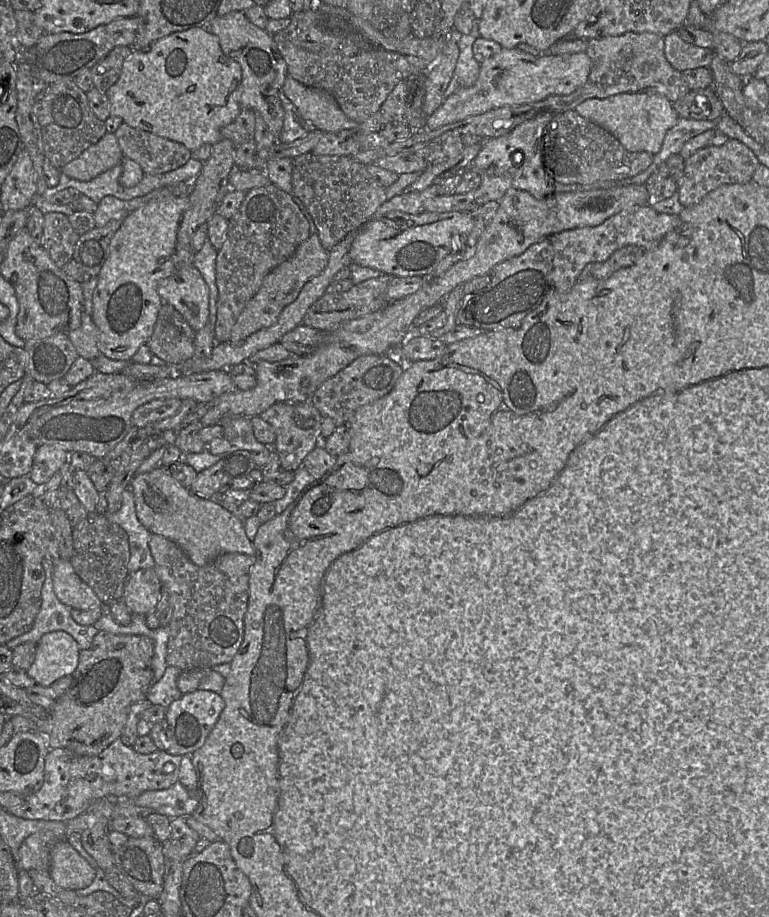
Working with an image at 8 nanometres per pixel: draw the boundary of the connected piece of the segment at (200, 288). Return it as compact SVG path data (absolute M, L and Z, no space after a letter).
M193 264L180 270L174 267L174 273L163 279L157 290L162 301L179 312L195 332L206 325L209 288Z

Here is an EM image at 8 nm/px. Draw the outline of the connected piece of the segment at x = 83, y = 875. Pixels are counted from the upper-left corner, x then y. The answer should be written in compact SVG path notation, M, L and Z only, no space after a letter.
M59 840L53 846L49 873L60 888L70 890L89 886L96 875L95 869L67 840Z

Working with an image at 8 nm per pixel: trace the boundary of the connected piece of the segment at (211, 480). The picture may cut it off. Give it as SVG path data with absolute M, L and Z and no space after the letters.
M238 450L220 459L213 466L199 472L190 490L201 498L210 499L225 485L248 477L257 468L251 452Z

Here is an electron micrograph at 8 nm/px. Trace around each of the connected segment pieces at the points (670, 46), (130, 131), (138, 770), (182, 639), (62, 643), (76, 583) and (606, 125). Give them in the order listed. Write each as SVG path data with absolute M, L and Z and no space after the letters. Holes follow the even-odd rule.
M674 31L664 37L665 56L673 68L680 72L710 67L714 51L686 42Z
M123 123L115 132L124 158L136 162L145 174L158 175L185 165L192 152L180 143L137 130Z
M121 738L114 740L96 756L79 756L65 748L53 748L45 757L41 788L24 797L21 804L5 810L11 815L28 820L66 822L88 811L95 801L108 796L135 798L145 791L171 787L179 779L183 756L158 749L150 754L141 754L132 746L124 744ZM167 762L174 765L170 773L163 770Z
M151 534L149 548L162 591L172 607L167 665L186 671L212 669L230 663L244 637L250 568L255 563L255 556L225 553L204 566L198 566L176 543L158 534Z
M67 632L46 633L37 642L33 662L26 672L36 684L51 686L58 679L73 674L79 652L77 642Z
M70 560L58 561L52 579L54 593L64 605L78 610L104 608L93 589L76 574Z
M652 92L621 93L581 102L575 110L584 118L613 134L629 152L658 153L667 132L679 121L674 105L665 96Z

